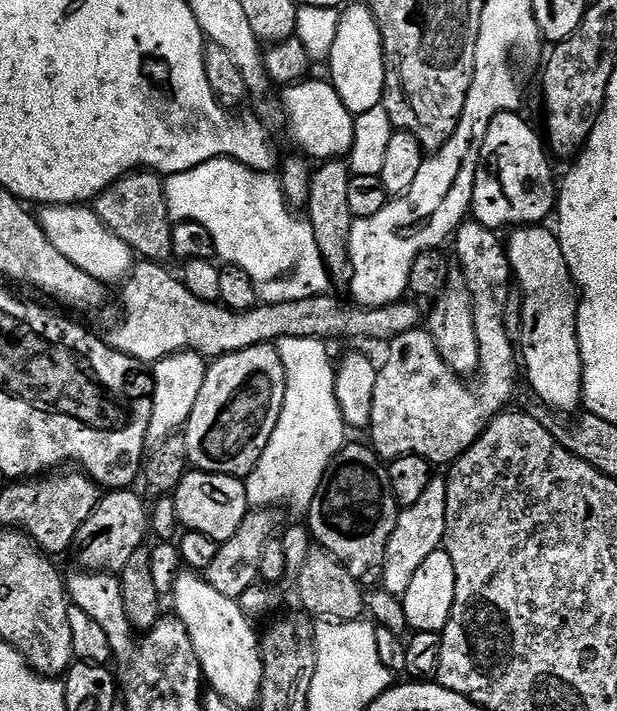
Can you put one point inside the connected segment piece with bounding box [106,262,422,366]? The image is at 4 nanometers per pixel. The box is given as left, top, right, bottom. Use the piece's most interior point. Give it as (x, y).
(161, 317)

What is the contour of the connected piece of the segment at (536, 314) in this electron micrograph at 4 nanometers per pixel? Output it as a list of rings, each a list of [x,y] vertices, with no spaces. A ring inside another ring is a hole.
[[[521,226],[511,233],[512,237],[507,237],[506,247],[508,250],[508,265],[512,267],[512,275],[515,283],[520,284],[520,292],[524,295],[524,309],[520,312],[520,340],[518,336],[518,356],[522,361],[522,368],[528,371],[528,384],[532,387],[532,392],[545,404],[548,408],[553,408],[556,414],[564,414],[560,412],[572,412],[575,413],[577,409],[581,407],[582,397],[584,394],[584,367],[582,366],[582,354],[580,353],[580,343],[578,342],[578,322],[576,321],[576,315],[580,309],[580,297],[578,295],[578,289],[576,281],[572,279],[570,274],[570,266],[566,266],[566,258],[562,254],[562,246],[560,245],[560,239],[556,236],[555,231],[549,230],[544,226]]]

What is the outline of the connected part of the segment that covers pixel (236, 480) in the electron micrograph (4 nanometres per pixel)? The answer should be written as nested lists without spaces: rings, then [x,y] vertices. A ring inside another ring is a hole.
[[[190,470],[176,487],[174,497],[177,521],[187,531],[206,534],[206,538],[217,542],[229,540],[238,530],[238,526],[242,526],[250,511],[248,489],[239,476]]]

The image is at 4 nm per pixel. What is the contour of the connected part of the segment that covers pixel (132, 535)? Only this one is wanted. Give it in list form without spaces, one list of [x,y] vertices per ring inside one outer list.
[[[112,490],[101,499],[100,504],[94,510],[94,514],[78,530],[76,535],[75,551],[80,551],[79,567],[86,572],[110,572],[119,574],[130,562],[130,554],[134,554],[145,543],[144,535],[148,536],[150,532],[150,512],[132,490]]]

